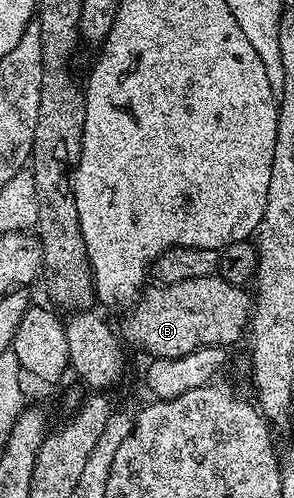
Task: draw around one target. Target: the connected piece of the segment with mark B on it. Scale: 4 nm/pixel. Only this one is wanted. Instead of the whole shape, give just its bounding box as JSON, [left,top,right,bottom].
[119,274,255,359]

